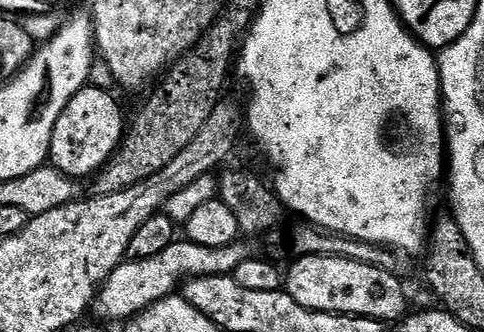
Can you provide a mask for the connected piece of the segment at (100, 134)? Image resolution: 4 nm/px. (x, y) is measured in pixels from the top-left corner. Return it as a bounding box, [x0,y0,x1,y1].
[49,84,125,179]

